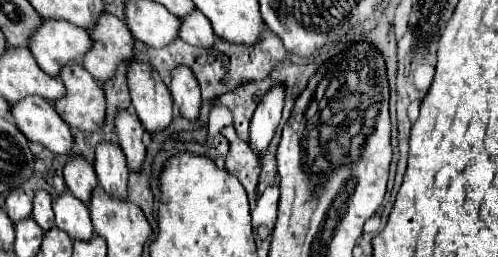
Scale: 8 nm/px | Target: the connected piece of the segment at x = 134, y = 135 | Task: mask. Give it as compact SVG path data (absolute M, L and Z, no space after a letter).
M124 110L116 116L116 134L120 138L120 148L128 158L128 170L140 174L146 158L144 128L130 110Z

